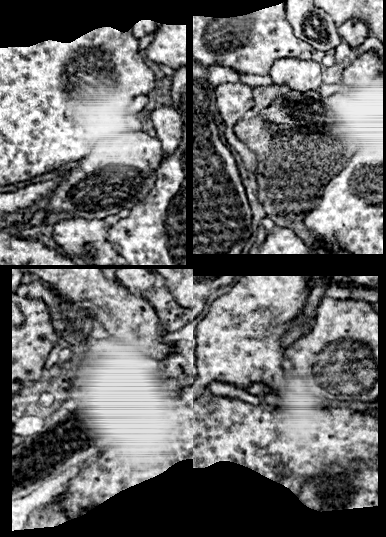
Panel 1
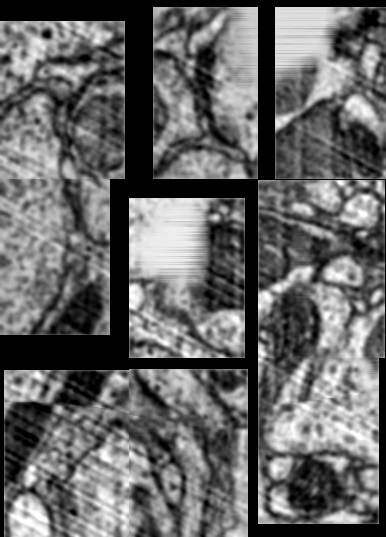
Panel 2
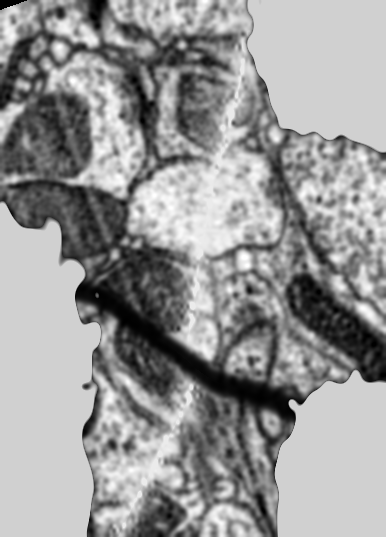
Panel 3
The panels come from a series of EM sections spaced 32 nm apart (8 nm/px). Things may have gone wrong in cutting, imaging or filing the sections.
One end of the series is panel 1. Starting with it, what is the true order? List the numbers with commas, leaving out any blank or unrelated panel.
1, 2, 3

